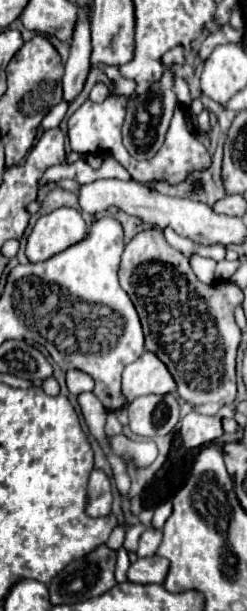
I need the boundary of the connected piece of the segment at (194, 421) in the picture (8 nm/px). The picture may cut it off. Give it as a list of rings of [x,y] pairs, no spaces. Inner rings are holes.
[[[189,412],[181,422],[179,434],[183,438],[185,448],[195,448],[219,438],[223,434],[223,428],[221,420],[215,416],[201,416],[197,412]]]

